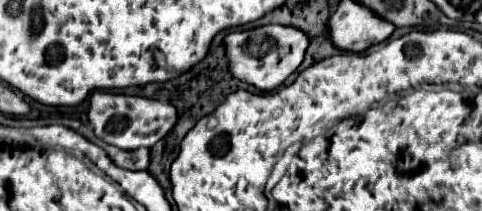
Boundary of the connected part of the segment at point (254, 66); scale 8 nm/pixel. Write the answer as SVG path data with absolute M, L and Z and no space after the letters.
M260 26L254 30L230 32L224 38L224 52L228 58L230 74L236 80L252 84L258 90L276 90L304 60L308 48L308 36L302 30L290 26Z

